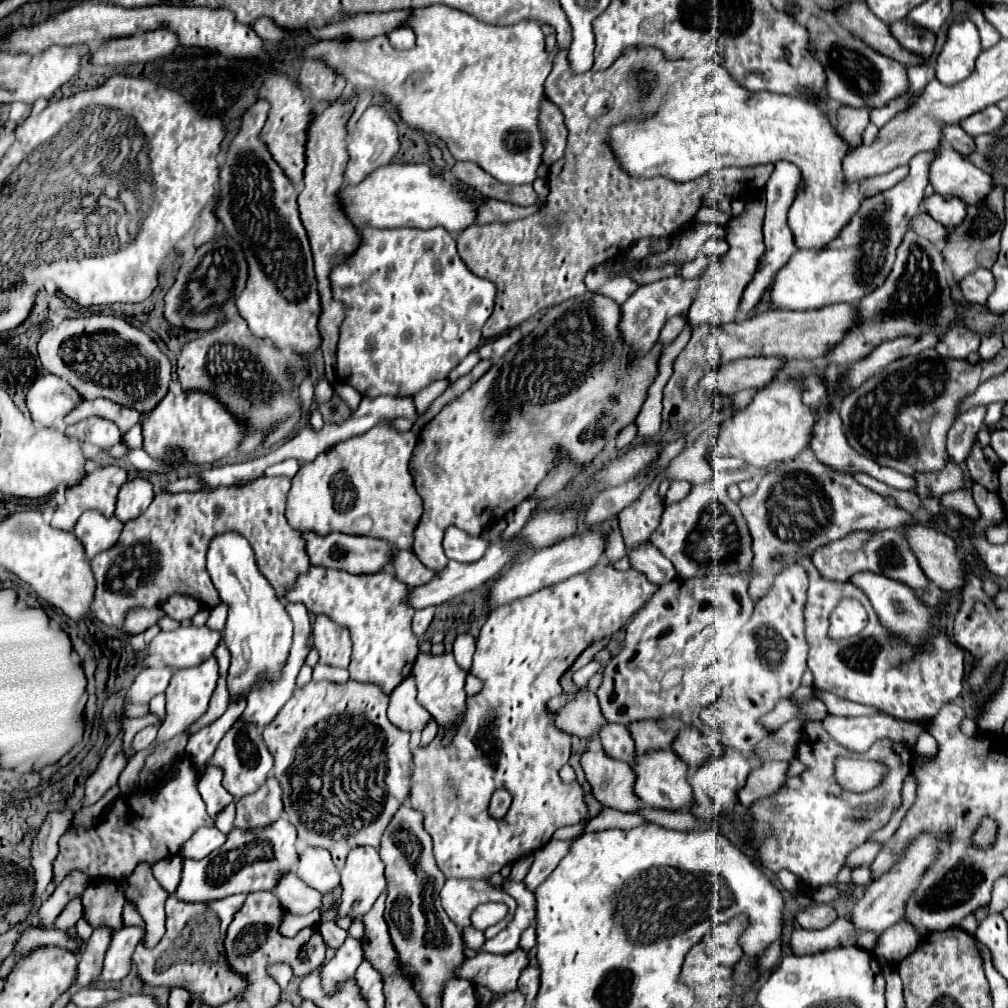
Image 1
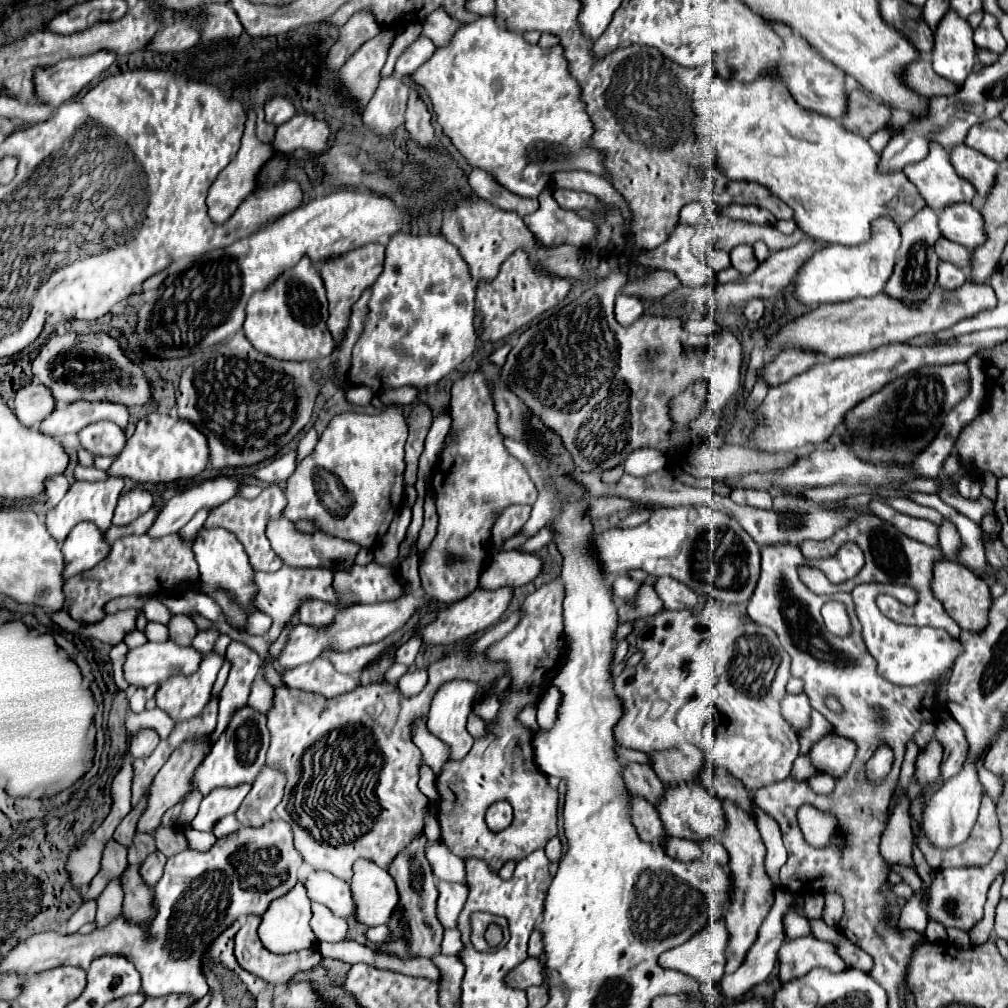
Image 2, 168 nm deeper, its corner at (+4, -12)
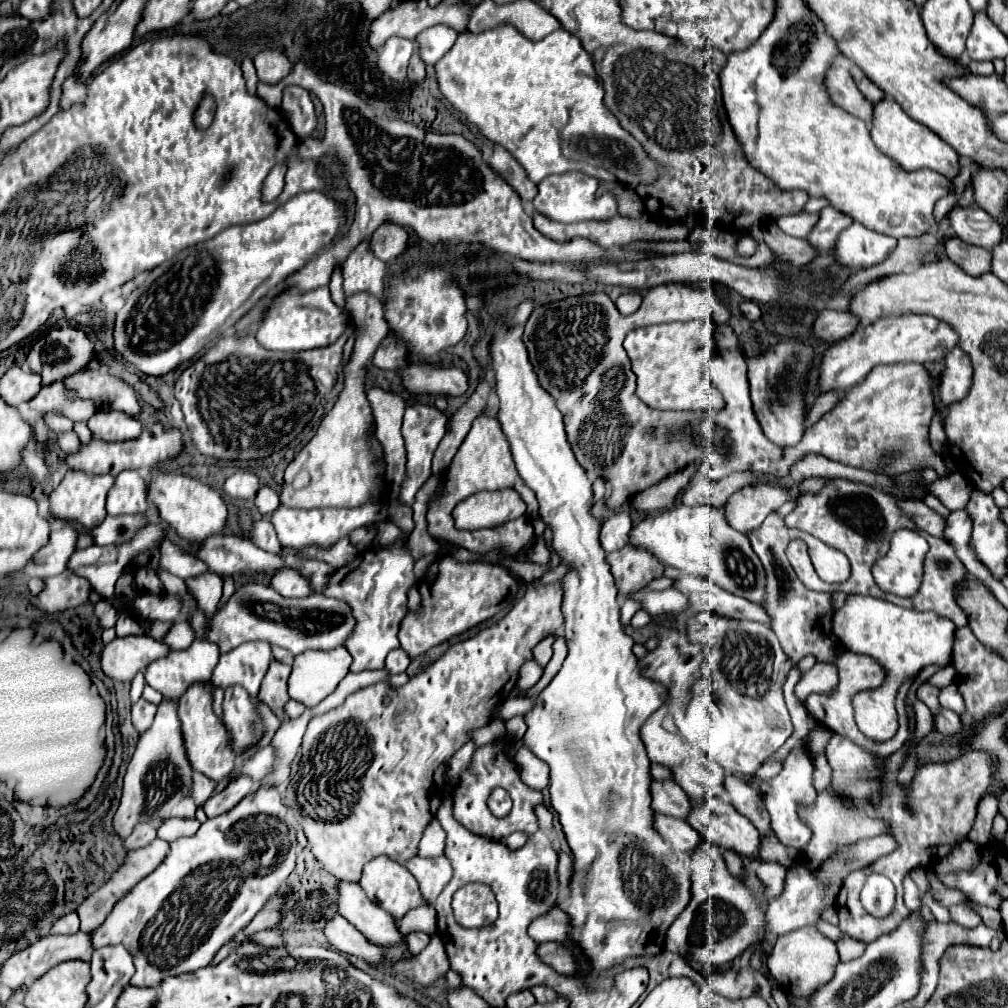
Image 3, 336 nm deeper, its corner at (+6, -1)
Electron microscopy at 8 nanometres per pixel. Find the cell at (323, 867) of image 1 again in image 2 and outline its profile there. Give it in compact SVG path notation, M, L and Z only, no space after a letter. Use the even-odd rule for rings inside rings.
M310 871L302 883L306 883L310 901L326 905L338 917L354 917L354 901L346 881L330 875L328 871Z

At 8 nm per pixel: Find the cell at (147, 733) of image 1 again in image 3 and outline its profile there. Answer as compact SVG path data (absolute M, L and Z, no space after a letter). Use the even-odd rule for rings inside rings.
M140 698L134 706L132 706L132 724L134 728L142 734L150 728L152 720L154 720L154 714L156 714L156 704Z

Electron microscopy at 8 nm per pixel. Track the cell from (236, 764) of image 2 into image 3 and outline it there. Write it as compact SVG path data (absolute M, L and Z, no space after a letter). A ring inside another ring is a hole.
M242 686L226 688L224 724L232 736L234 750L242 752L262 736L262 724L254 714L254 704Z

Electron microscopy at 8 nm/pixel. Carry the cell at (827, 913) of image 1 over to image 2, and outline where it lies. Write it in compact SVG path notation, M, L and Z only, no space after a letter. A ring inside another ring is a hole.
M826 893L824 895L825 905L824 913L822 913L822 921L828 925L828 927L836 927L840 917L842 917L842 899L838 895L830 895Z

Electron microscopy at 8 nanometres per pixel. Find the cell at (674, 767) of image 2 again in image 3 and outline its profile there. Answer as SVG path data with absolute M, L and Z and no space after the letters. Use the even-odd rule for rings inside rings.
M706 756L692 758L686 764L674 768L672 772L674 772L676 784L680 784L682 790L688 794L688 798L696 804L710 798L720 798L726 794L726 788L724 788L726 770L718 762Z

